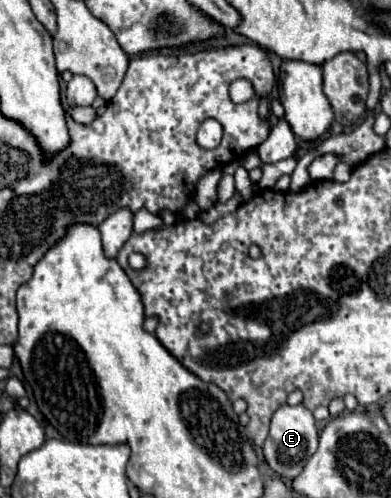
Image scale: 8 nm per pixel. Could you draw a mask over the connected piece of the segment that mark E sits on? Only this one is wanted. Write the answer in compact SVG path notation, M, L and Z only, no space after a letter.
M298 404L298 406L280 406L270 422L270 434L264 442L264 458L268 462L268 466L282 478L292 480L296 478L302 468L306 466L306 462L310 460L310 456L316 452L318 448L318 430L316 430L316 420L312 416L312 412Z

